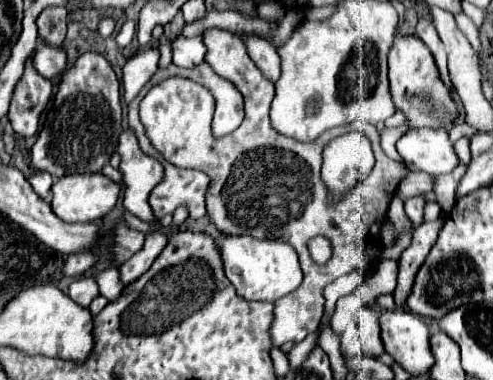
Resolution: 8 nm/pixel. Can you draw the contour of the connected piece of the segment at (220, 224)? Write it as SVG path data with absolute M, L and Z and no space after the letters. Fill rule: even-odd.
M223 29L205 31L205 41L209 49L205 61L217 75L235 83L245 99L245 119L241 127L223 139L213 139L211 119L207 119L203 107L185 107L185 95L175 95L175 91L163 87L163 81L153 85L143 97L139 105L139 117L149 141L169 163L177 167L201 169L211 177L207 211L211 223L219 231L231 235L265 235L269 239L281 239L293 245L299 255L303 281L295 293L275 301L269 335L275 347L281 347L289 341L297 345L319 327L325 305L323 289L337 277L349 275L351 271L359 271L367 279L379 263L383 251L381 227L385 223L393 191L397 191L397 185L407 175L407 169L383 153L379 145L379 131L363 121L353 123L353 127L345 125L325 131L323 137L319 137L319 145L307 145L279 135L269 121L275 83L271 83L257 69L257 65L249 61L245 43L235 33ZM349 131L363 131L369 137L375 153L375 167L367 175L367 181L361 181L349 193L349 197L329 207L327 191L319 177L321 151L331 139ZM317 235L323 235L331 241L333 253L325 265L315 263L307 249L309 241Z

